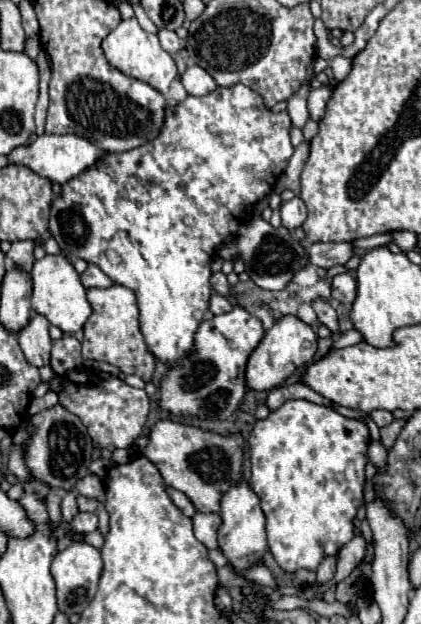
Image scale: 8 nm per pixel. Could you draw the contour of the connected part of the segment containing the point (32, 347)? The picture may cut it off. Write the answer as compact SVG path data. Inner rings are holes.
M33 312L27 326L23 326L23 330L17 332L19 346L21 346L23 354L25 354L25 358L37 368L43 366L43 364L49 364L51 338L49 338L47 328L49 328L47 318L43 318L43 314Z

